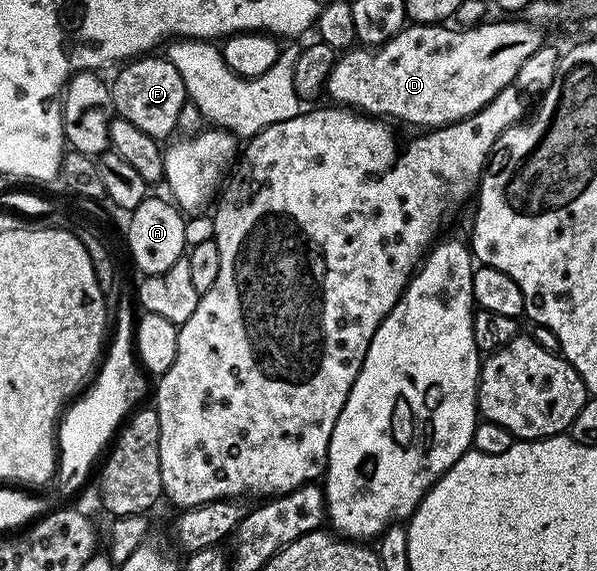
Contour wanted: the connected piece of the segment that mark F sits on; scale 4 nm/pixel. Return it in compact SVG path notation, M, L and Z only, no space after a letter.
M137 57L119 68L121 71L117 73L116 80L110 83L112 105L119 118L138 125L142 133L150 133L150 137L157 141L164 141L168 134L175 132L178 125L178 113L186 100L184 82L170 60L166 57L152 58L156 57Z

